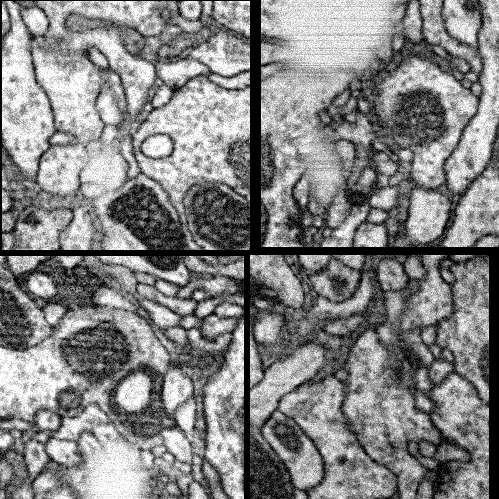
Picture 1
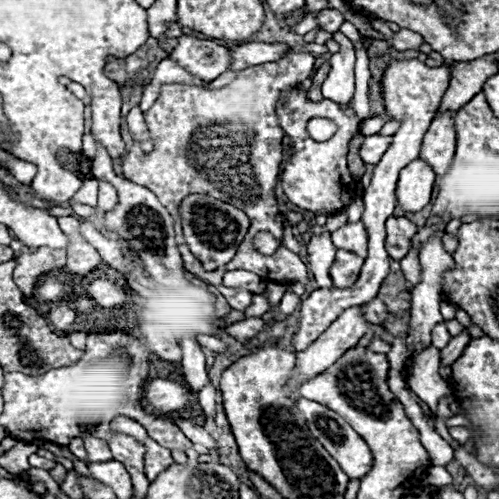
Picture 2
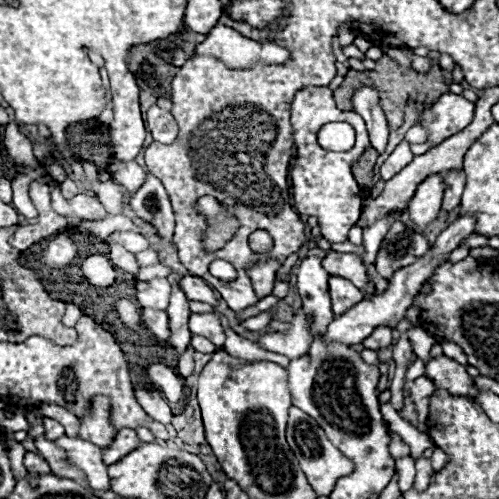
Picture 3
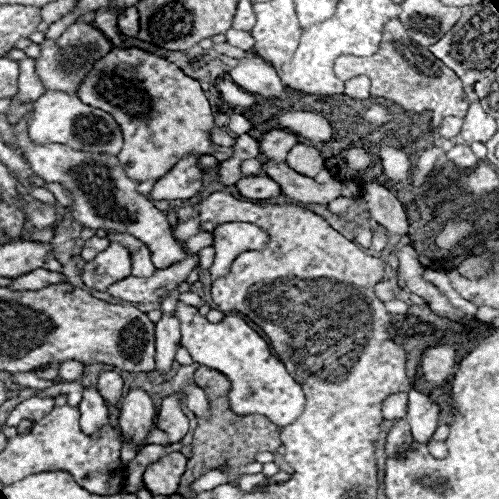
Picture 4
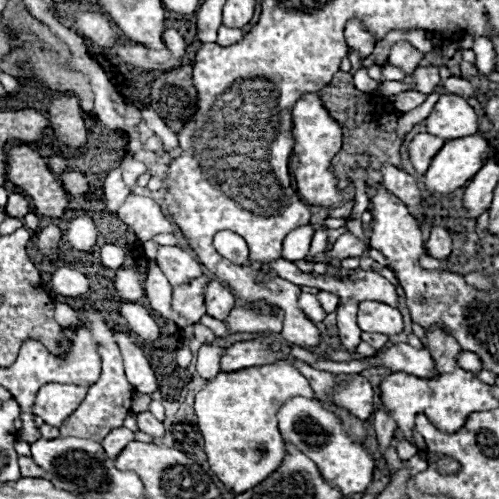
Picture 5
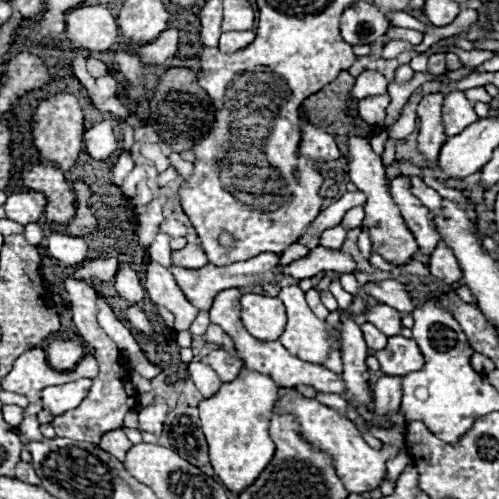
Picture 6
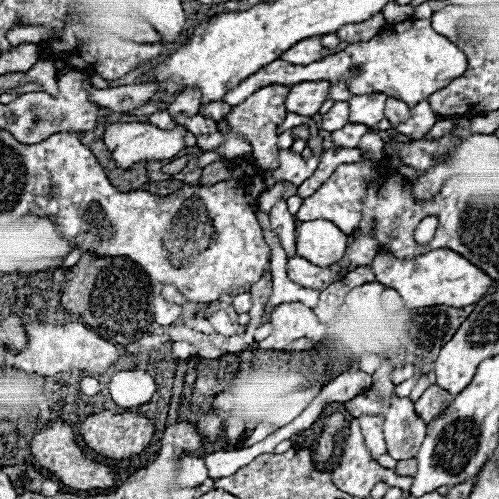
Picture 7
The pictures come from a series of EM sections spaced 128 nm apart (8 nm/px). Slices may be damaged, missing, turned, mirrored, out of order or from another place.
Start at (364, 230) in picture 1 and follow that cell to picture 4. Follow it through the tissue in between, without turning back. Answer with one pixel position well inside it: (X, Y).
(138, 289)

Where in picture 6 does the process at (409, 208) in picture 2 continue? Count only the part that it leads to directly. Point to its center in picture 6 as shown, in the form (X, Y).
(462, 156)

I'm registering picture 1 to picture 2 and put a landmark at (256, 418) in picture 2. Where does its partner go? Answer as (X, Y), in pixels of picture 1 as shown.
(225, 423)

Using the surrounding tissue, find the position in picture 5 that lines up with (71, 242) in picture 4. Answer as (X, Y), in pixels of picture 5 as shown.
(390, 360)

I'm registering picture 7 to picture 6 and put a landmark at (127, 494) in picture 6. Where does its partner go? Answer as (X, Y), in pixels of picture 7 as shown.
(481, 395)

